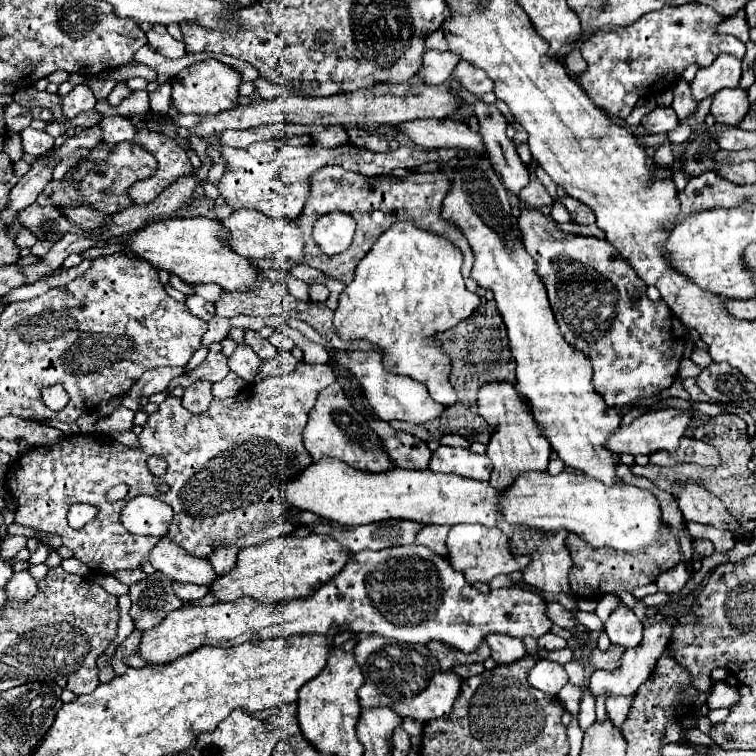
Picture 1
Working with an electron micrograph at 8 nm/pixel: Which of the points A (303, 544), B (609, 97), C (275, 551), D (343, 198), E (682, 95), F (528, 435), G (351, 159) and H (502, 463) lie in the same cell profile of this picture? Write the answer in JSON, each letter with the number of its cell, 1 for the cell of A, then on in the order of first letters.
{"A":1,"B":2,"C":1,"D":3,"E":4,"F":5,"G":6,"H":5}

